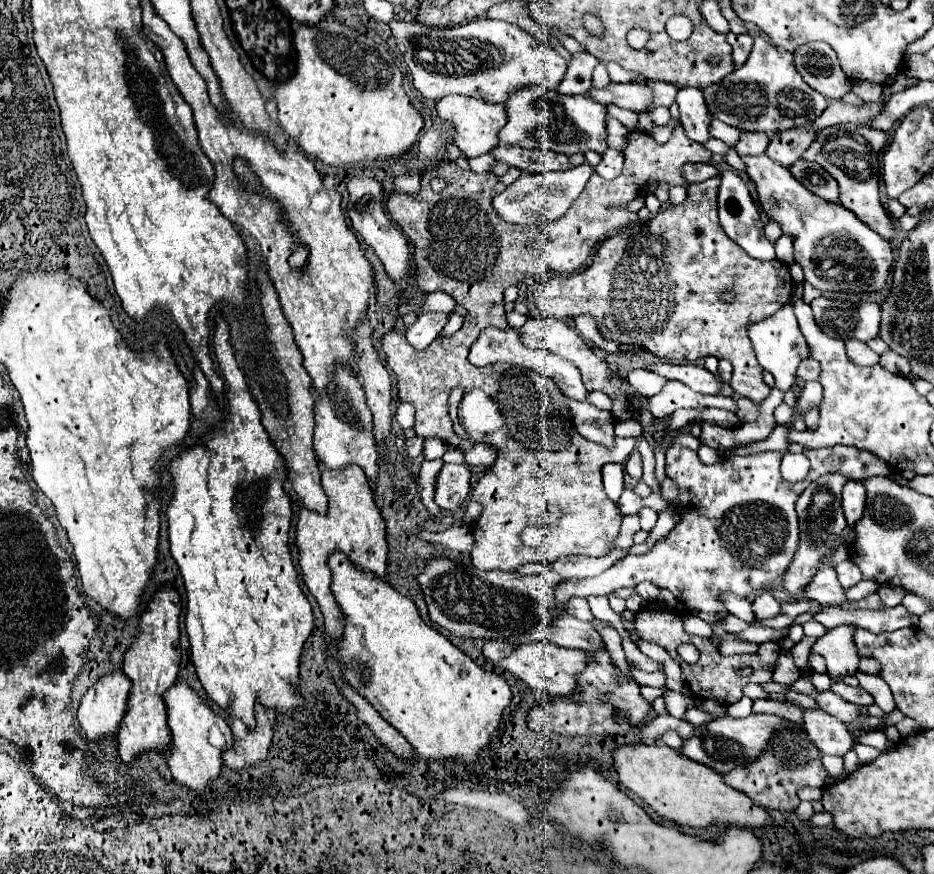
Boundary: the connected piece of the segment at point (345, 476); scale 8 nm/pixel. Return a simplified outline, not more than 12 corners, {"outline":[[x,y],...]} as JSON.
{"outline":[[356,464],[326,468],[328,512],[300,506],[298,566],[326,638],[344,620],[326,556],[384,578],[384,520]]}

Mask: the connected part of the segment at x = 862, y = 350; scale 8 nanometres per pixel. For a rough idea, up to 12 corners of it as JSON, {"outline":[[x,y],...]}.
{"outline":[[848,340],[848,360],[858,366],[878,364],[878,354],[866,342]]}

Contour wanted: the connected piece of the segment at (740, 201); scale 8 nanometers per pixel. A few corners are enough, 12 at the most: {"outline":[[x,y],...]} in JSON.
{"outline":[[722,170],[720,224],[752,258],[776,258],[744,180]]}

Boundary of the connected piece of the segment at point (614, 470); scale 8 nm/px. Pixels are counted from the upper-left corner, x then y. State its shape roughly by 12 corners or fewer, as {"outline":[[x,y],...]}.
{"outline":[[604,464],[602,480],[610,500],[624,490],[622,464]]}

